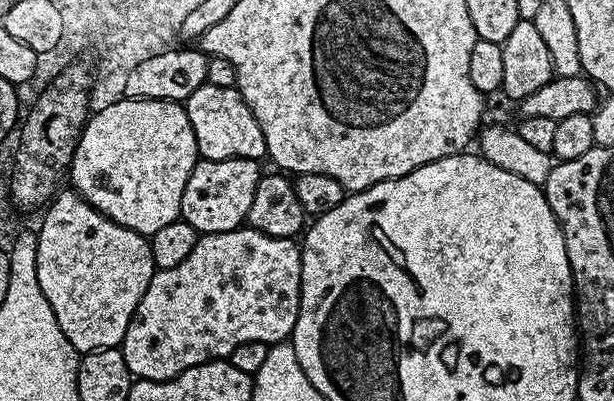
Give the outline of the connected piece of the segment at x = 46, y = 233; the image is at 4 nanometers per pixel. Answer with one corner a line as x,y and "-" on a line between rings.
71,188
60,189
55,197
51,199
45,213
47,215
44,216
43,223
37,226
39,235
39,243
37,244
37,280
41,284
41,292
45,292
45,300
49,300
49,308
53,308
53,316
57,316
57,324
61,324
61,332
65,332
65,340
69,340
69,344
73,344
73,348
79,351
80,355
89,354
93,350
116,349
122,343
125,332
135,315
137,304
141,300
141,296
145,296
145,288
149,288
149,280
155,275
157,269
153,260
150,241
144,235
109,220
100,210
93,208

